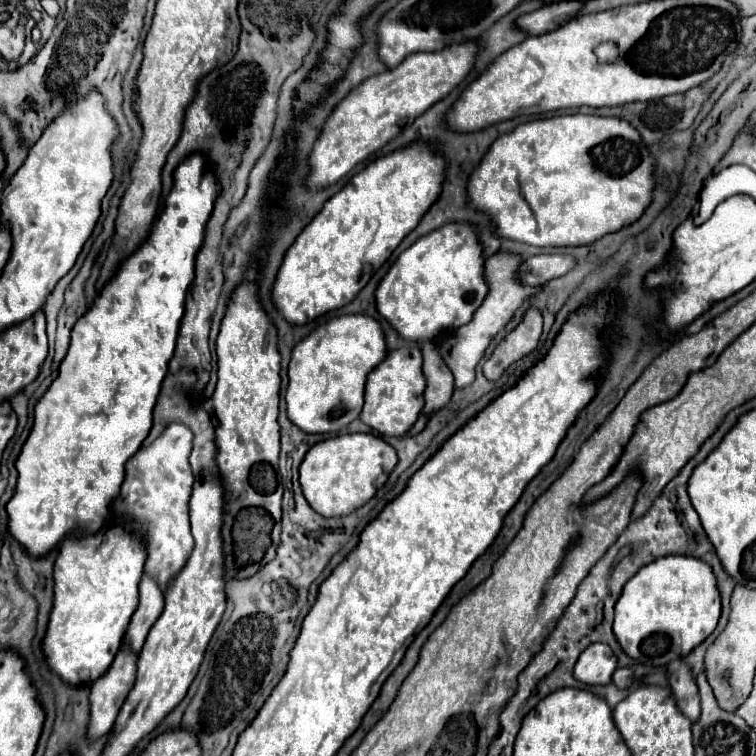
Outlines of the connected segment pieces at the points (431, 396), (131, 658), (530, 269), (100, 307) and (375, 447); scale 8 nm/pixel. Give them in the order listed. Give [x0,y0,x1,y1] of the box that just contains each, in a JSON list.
[[420,341,454,415],[90,647,138,739],[520,255,576,285],[8,153,220,557],[300,433,398,517]]

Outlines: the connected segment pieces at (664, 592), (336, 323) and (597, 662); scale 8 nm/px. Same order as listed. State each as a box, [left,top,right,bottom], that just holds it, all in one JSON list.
[[614,555,720,667],[286,315,386,433],[574,643,618,685]]

